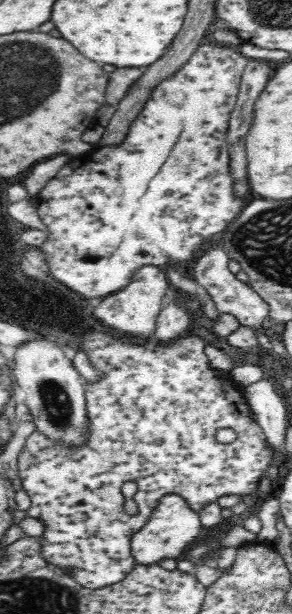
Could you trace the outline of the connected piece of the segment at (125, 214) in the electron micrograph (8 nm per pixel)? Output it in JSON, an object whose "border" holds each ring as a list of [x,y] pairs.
{"border":[[[201,44],[196,47],[194,54],[176,70],[174,74],[168,75],[160,84],[156,84],[140,110],[137,118],[132,121],[128,135],[125,137],[121,146],[112,148],[93,148],[91,152],[84,155],[76,155],[59,170],[58,174],[48,184],[42,188],[38,194],[37,205],[40,219],[50,229],[49,238],[40,249],[44,251],[50,272],[55,278],[57,285],[63,284],[66,288],[78,294],[82,300],[100,300],[126,288],[132,280],[132,276],[142,268],[142,266],[164,267],[168,262],[174,264],[187,262],[194,258],[210,242],[217,240],[223,230],[233,222],[243,208],[247,205],[247,198],[236,198],[232,192],[232,179],[229,173],[229,155],[228,155],[228,128],[232,112],[236,109],[239,98],[239,89],[241,86],[242,75],[248,64],[249,59],[240,54],[233,46],[224,46],[217,44]]]}

